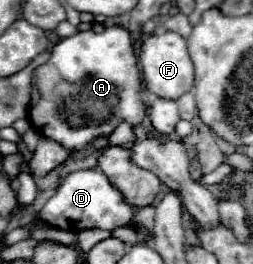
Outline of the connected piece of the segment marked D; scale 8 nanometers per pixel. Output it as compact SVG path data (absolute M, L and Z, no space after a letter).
M83 169L83 171L73 171L67 175L67 179L61 183L57 193L45 203L45 207L39 211L41 221L45 221L51 227L67 229L67 231L83 231L83 229L117 229L123 225L129 225L133 219L133 207L125 203L121 193L113 189L105 173L99 169Z

